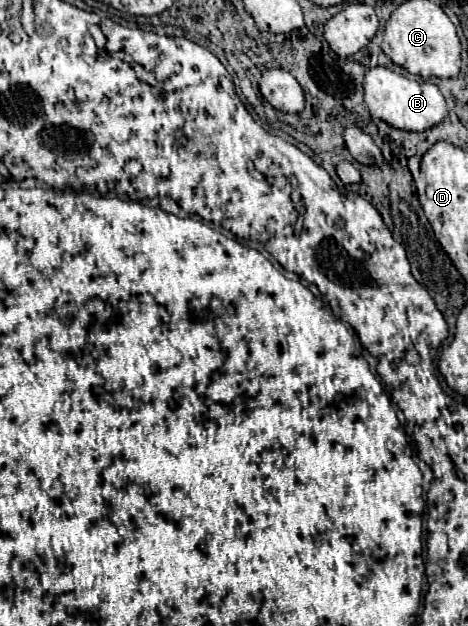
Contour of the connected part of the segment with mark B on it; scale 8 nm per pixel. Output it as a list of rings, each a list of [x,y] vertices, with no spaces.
[[[372,67],[364,75],[364,101],[372,117],[386,121],[396,129],[426,131],[438,125],[446,115],[448,107],[440,89],[426,79],[408,79],[386,67]]]

